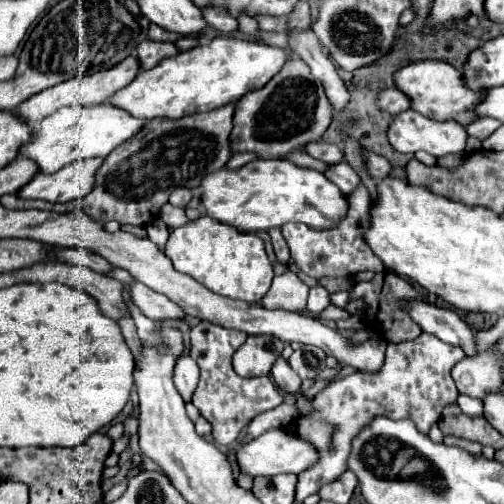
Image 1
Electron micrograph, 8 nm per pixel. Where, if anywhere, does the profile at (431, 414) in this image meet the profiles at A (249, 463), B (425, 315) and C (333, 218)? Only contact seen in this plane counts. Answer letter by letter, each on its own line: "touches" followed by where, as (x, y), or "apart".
A: touches (317, 452)
B: touches (445, 341)
C: apart

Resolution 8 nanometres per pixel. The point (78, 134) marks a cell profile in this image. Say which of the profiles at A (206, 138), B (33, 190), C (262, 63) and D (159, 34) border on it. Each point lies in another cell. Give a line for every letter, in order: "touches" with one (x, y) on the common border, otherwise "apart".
A: touches (125, 141)
B: touches (68, 164)
C: touches (125, 110)
D: apart

